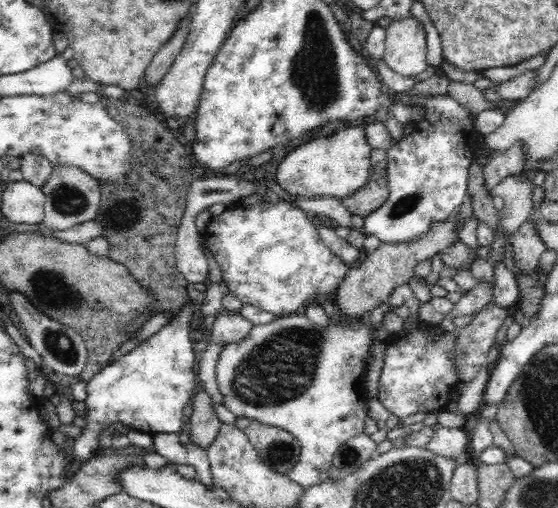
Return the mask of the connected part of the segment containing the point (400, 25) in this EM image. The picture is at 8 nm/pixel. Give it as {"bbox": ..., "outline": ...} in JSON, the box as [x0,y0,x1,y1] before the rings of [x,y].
{"bbox":[384,16,426,80],"outline":[[[412,16],[402,22],[392,22],[390,28],[386,28],[384,62],[392,74],[400,74],[412,80],[426,72],[426,34]]]}

